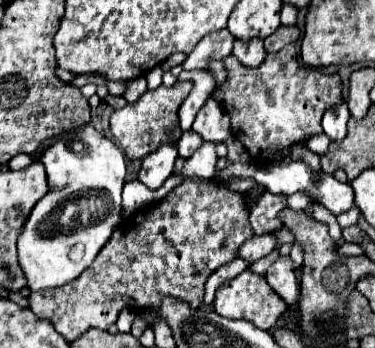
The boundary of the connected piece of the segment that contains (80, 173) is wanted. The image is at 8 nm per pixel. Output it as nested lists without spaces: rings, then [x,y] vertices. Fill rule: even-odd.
[[[90,124],[48,146],[40,156],[40,162],[46,166],[50,190],[36,202],[30,216],[26,218],[26,224],[22,226],[22,232],[18,234],[18,262],[30,292],[64,286],[78,278],[80,272],[84,272],[94,262],[100,248],[110,240],[112,232],[120,224],[120,194],[126,176],[122,150]],[[78,196],[86,196],[86,224],[70,232],[46,232],[54,210]]]

